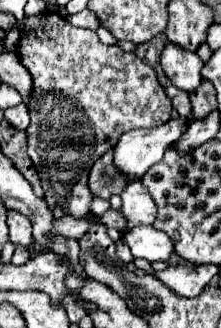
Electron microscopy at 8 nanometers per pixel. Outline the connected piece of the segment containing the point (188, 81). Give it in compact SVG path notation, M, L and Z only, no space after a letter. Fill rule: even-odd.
M166 42L160 56L160 66L170 78L170 82L184 92L196 90L202 82L200 70L204 62L200 60L200 56L196 52L174 46L174 42Z

